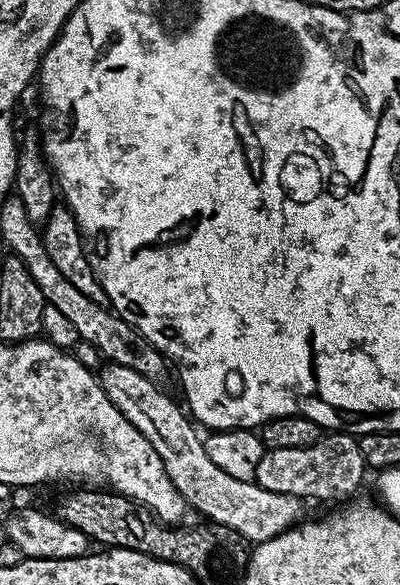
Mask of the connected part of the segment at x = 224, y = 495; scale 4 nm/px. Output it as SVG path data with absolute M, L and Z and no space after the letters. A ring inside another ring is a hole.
M108 363L98 375L100 387L110 397L110 401L120 410L122 417L154 445L154 453L162 457L162 465L166 465L166 473L170 481L174 481L174 489L182 493L193 512L196 511L205 520L218 527L234 529L249 544L265 543L283 534L305 518L305 500L293 495L274 493L261 487L255 481L241 481L238 477L230 477L214 461L210 461L210 453L206 453L204 439L197 424L190 418L189 412L180 407L167 395L163 386L154 384L142 373L134 373L134 369L126 369L126 365Z

